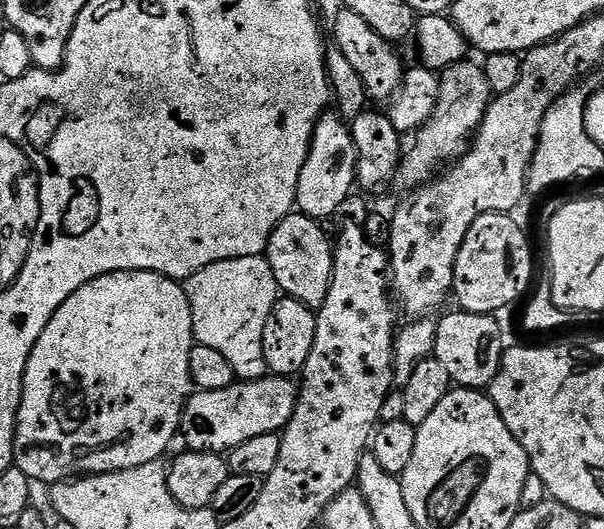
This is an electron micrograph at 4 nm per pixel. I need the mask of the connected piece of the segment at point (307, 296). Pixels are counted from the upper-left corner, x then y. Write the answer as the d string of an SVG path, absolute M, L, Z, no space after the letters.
M294 210L279 222L279 226L275 226L269 245L263 253L271 266L271 274L275 274L278 289L288 299L303 302L314 310L321 307L323 298L327 298L333 269L331 236L321 228L324 227L318 221L305 216L299 210Z

